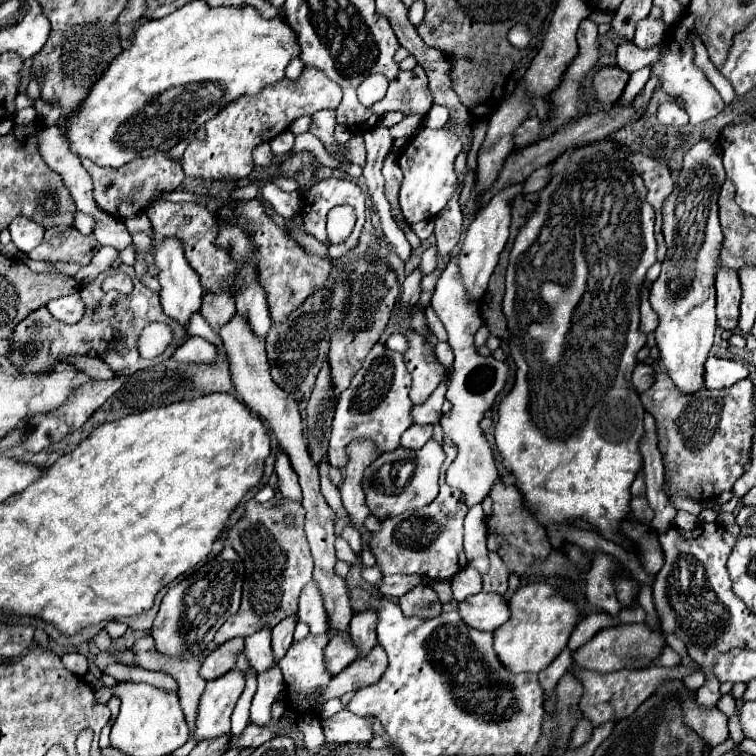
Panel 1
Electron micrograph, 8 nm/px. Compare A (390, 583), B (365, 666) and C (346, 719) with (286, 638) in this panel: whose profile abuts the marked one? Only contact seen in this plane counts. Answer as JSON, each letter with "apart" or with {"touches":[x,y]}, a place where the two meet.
{"A":"apart","B":"apart","C":"apart"}

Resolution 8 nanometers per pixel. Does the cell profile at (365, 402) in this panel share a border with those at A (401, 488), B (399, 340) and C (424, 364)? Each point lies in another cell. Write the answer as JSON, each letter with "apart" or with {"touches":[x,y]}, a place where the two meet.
{"A":{"touches":[389,451]},"B":{"touches":[393,350]},"C":{"touches":[411,380]}}

